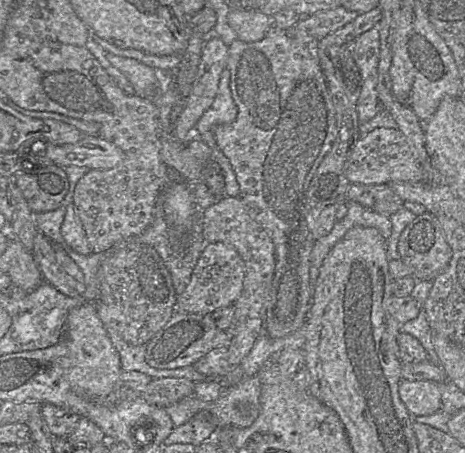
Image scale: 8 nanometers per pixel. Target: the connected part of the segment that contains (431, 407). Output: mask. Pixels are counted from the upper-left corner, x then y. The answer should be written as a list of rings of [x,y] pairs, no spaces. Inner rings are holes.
[[[402,379],[398,393],[412,416],[431,415],[441,408],[440,384],[434,381]]]

